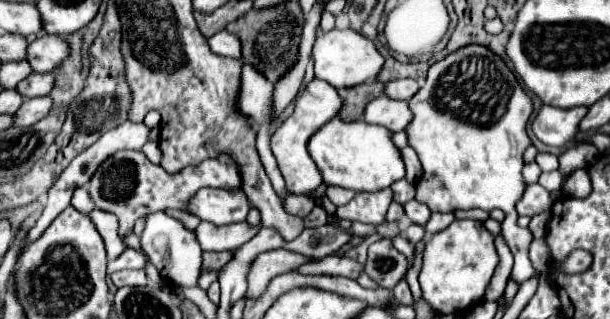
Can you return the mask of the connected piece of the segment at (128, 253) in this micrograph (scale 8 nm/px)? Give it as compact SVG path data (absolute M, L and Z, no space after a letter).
M127 247L119 259L115 261L109 261L109 275L115 273L115 271L121 271L121 269L145 269L147 267L147 257L131 247Z

